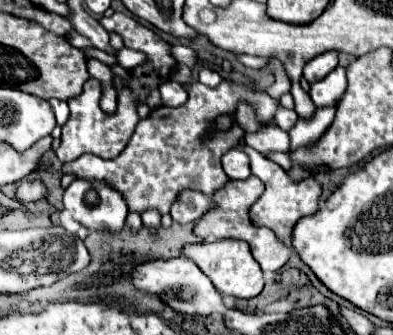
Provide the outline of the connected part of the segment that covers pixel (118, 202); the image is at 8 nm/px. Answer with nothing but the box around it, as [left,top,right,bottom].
[64,180,128,232]

